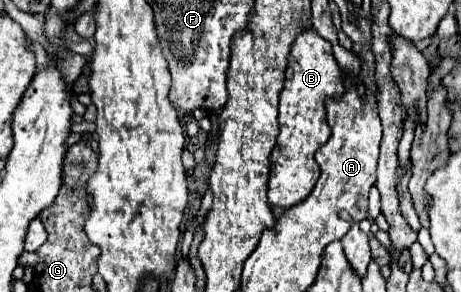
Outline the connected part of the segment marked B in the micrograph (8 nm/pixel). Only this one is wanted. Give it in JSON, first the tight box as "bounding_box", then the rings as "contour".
{"bounding_box":[268,28,344,208],"contour":[[[314,28],[304,30],[292,44],[286,66],[286,82],[280,92],[278,106],[278,124],[280,134],[276,138],[276,146],[270,154],[272,174],[268,178],[268,202],[272,206],[290,208],[302,202],[314,188],[320,168],[314,160],[316,150],[326,144],[330,138],[330,126],[326,122],[324,100],[330,96],[340,96],[344,92],[342,86],[342,70],[332,54],[332,44],[322,40]]]}

